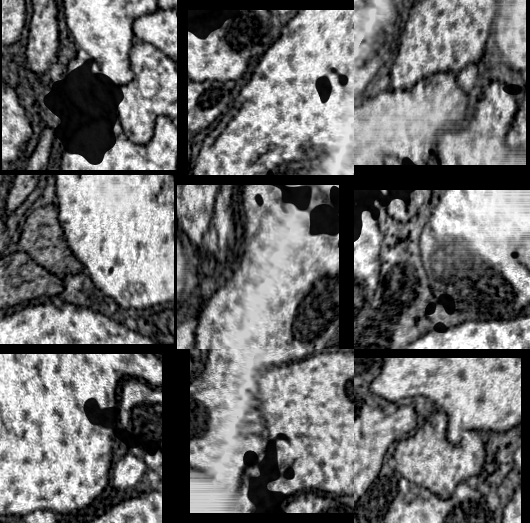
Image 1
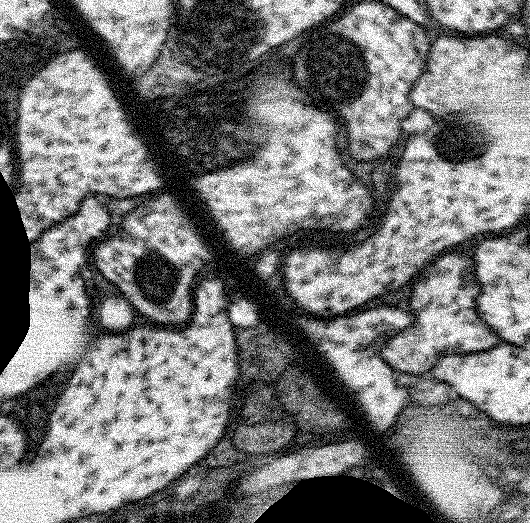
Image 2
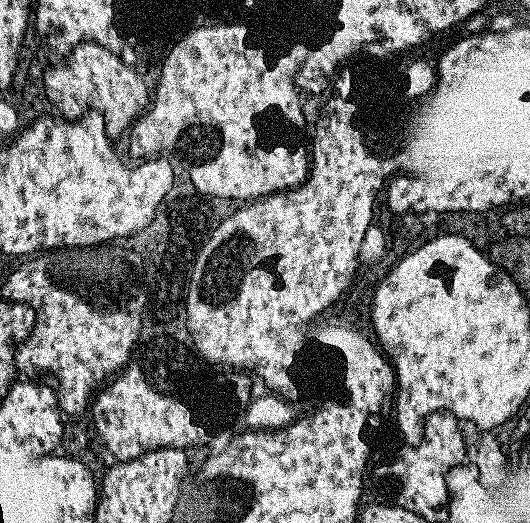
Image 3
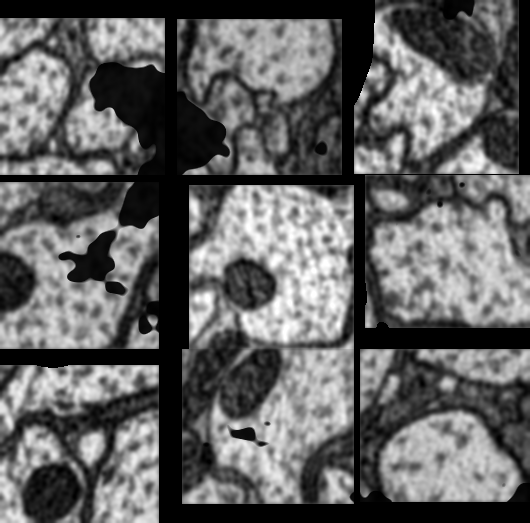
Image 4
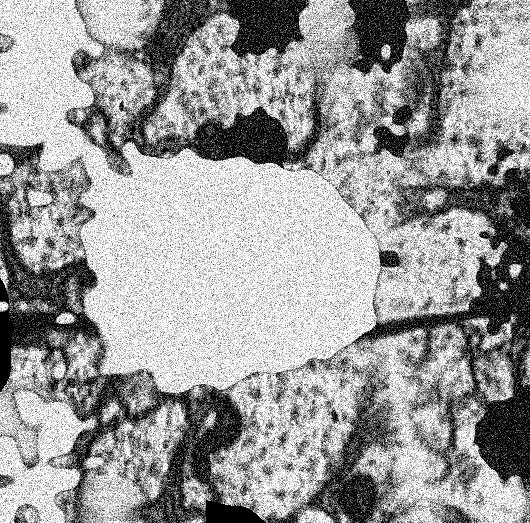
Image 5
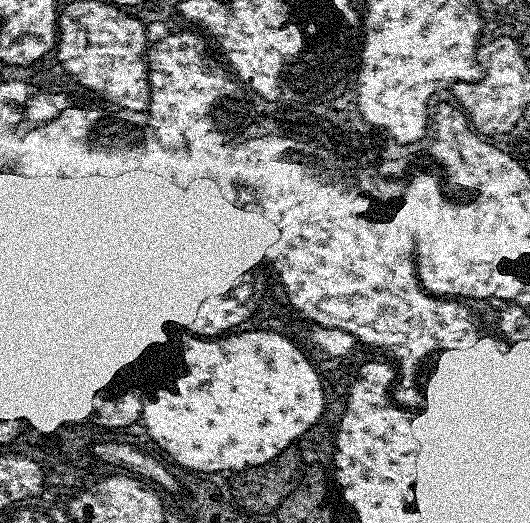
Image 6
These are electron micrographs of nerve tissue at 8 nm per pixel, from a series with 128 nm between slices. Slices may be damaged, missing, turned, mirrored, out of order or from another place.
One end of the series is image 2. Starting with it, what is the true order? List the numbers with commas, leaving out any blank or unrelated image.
2, 4, 3, 6, 1, 5

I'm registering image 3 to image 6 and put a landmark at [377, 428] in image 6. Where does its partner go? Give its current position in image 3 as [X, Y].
[459, 180]

